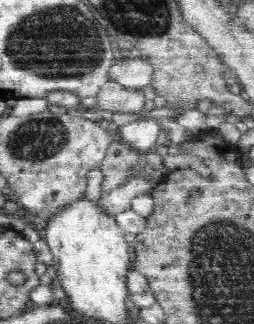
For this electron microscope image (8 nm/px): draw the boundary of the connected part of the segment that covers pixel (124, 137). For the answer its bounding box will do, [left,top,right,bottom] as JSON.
[118,118,162,152]

